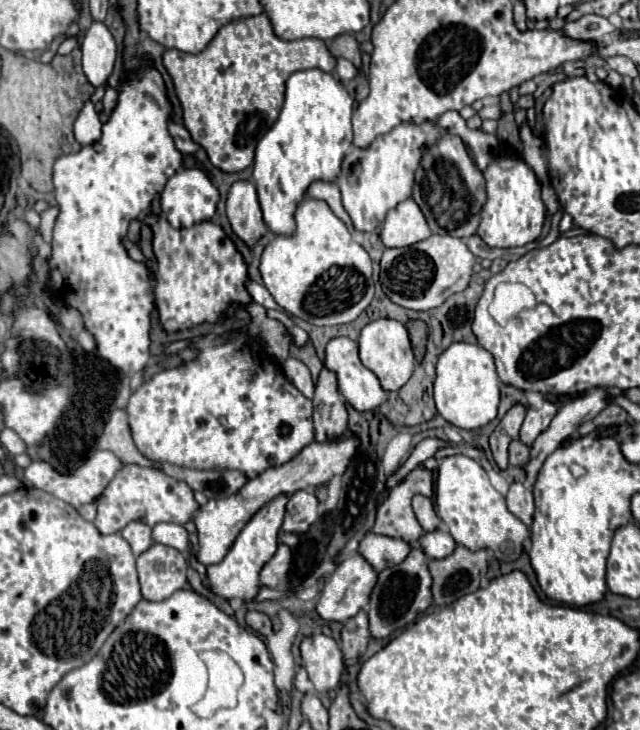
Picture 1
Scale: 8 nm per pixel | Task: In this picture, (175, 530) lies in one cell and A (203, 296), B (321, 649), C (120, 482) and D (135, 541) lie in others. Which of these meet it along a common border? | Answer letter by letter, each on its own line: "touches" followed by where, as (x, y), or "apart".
A: apart
B: apart
C: touches (167, 522)
D: touches (151, 535)

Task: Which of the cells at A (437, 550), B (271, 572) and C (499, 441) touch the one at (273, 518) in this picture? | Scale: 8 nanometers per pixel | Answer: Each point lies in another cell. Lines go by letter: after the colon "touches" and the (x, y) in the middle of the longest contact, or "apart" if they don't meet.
A: apart
B: touches (265, 563)
C: apart

